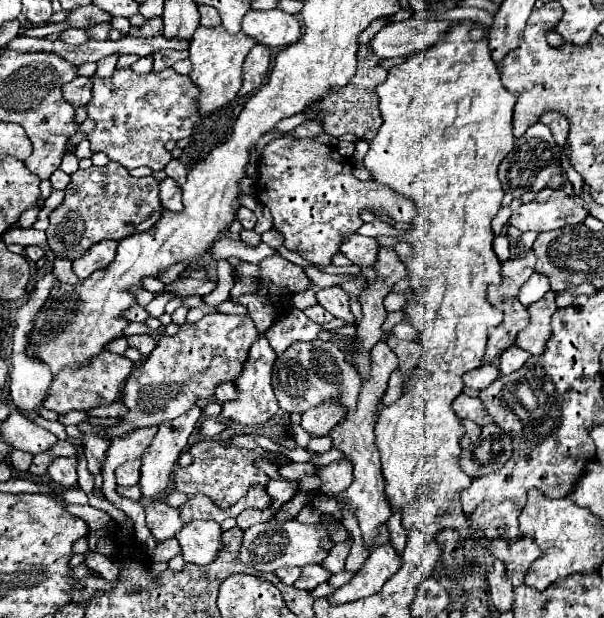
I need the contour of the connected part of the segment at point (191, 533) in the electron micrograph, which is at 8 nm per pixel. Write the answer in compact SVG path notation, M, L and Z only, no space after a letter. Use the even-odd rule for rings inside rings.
M215 521L183 523L183 529L175 537L181 545L183 559L195 565L211 563L221 547L221 527Z

